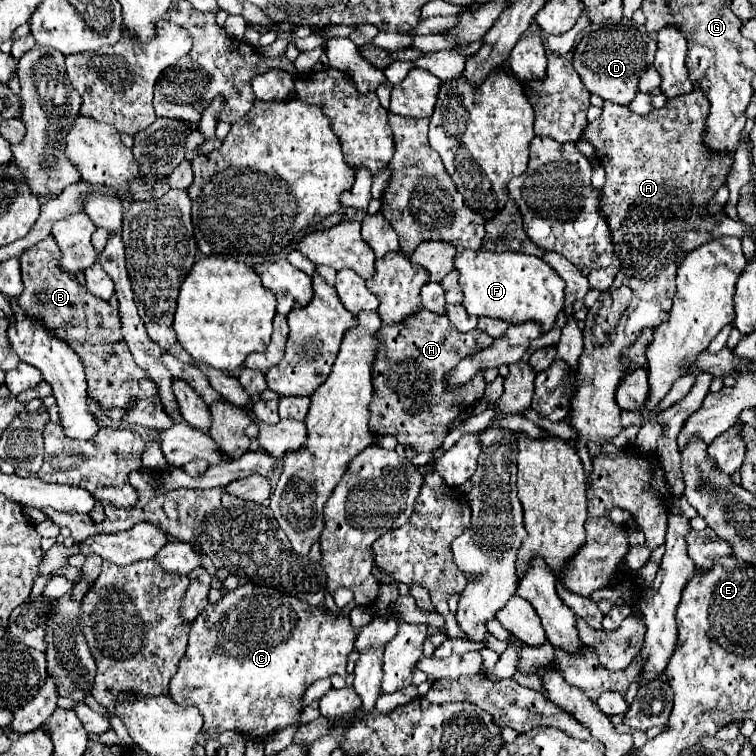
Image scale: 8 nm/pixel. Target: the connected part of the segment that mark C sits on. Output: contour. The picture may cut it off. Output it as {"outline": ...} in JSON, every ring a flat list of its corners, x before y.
{"outline":[[247,582,237,590,223,594,219,602,207,604,193,622,187,654,179,662,177,674,171,678,169,694,179,706,199,708,205,720,203,728,213,740,225,730,263,740,273,734,273,730,277,732,299,722,303,712,301,698,315,680,333,674,347,678,347,656,355,650,355,640,357,628,351,626,347,614,333,614,279,590]]}

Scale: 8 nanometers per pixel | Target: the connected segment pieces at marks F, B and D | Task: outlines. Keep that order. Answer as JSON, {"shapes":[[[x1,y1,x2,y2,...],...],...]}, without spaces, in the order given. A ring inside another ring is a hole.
{"shapes":[[[465,250,455,256,455,268,459,270,459,286,465,294,463,306,471,316,499,318,509,324,531,320,539,322,545,334,553,328,557,314,565,308,565,282,541,258,529,254]],[[45,238,35,246,35,250,27,250,21,262,21,276,25,290,17,298,19,308,29,318,43,322,43,326,63,342,71,346,71,350,81,358,87,376,87,394,101,408,125,408,131,398,137,400,135,410,125,414,125,422,145,426,145,428,167,428,173,426,173,420,159,406,159,396,155,394,155,384,135,366,131,352,121,336,119,314,105,300,95,298,81,286,75,274,67,272,59,264,61,252,57,248,55,238]],[[605,26,583,36,583,40,573,50,573,66,591,94,627,106,639,92,637,82,641,74,653,64,655,50,657,42,647,32,627,26]]]}

